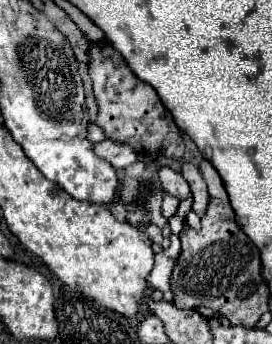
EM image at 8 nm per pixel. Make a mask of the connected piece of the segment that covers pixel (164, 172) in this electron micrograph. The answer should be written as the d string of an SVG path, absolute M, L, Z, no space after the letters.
M161 167L159 169L159 179L161 179L161 185L163 185L163 191L177 197L177 199L191 199L193 193L187 185L187 181L183 179L181 173L173 171L171 167Z

